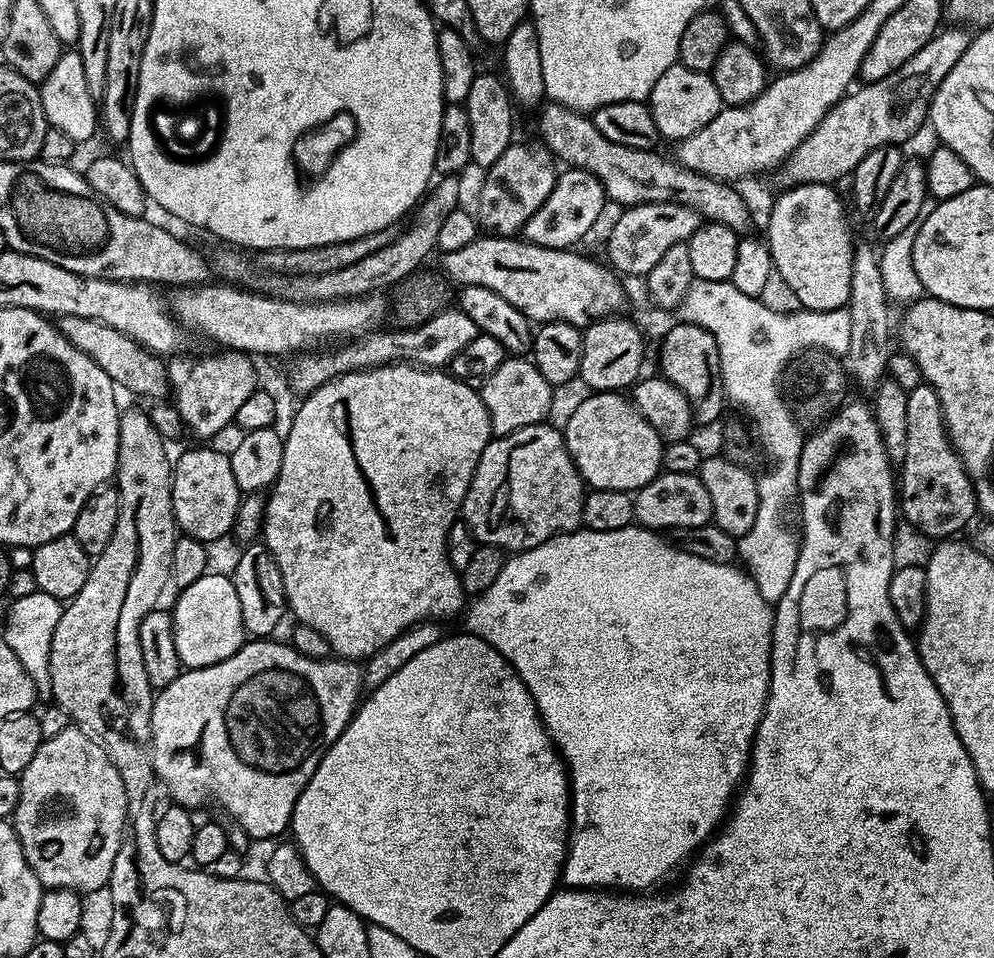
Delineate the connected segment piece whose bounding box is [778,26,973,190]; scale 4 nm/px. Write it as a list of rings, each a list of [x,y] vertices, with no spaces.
[[[964,26],[941,27],[932,40],[926,42],[926,46],[922,46],[922,50],[918,50],[918,54],[914,54],[914,58],[910,58],[894,74],[860,86],[864,88],[858,89],[859,87],[857,87],[855,90],[849,91],[848,95],[842,97],[828,111],[822,118],[822,122],[818,122],[815,130],[784,161],[778,172],[781,182],[784,183],[783,187],[791,190],[798,184],[835,185],[836,180],[842,179],[843,176],[844,179],[851,177],[858,162],[862,162],[862,158],[866,158],[866,154],[870,150],[887,144],[903,145],[903,140],[910,139],[920,127],[925,127],[928,119],[928,104],[932,100],[932,96],[938,90],[938,86],[942,86],[942,78],[946,78],[946,74],[950,74],[950,70],[954,70],[958,58],[962,58],[962,54],[966,54],[966,50],[972,44],[972,37],[973,33]]]

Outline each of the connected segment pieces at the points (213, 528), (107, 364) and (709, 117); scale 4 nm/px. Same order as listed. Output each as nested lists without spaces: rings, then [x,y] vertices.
[[[192,448],[180,457],[175,457],[172,469],[172,513],[177,529],[183,535],[203,542],[220,540],[227,532],[229,535],[236,525],[241,499],[242,493],[238,482],[234,482],[234,470],[230,466],[230,455],[227,451],[219,452],[216,448]]]
[[[78,314],[59,317],[58,327],[66,342],[70,342],[70,346],[82,350],[82,354],[98,362],[98,366],[102,366],[102,370],[110,374],[117,389],[124,391],[125,388],[136,396],[156,396],[152,398],[164,398],[169,395],[168,370],[165,361],[156,353],[149,352],[141,344],[134,342],[126,334],[100,324],[94,318],[78,318]]]
[[[679,62],[670,70],[666,70],[666,74],[658,78],[658,82],[654,82],[654,90],[648,95],[646,103],[661,137],[665,141],[672,140],[671,142],[690,138],[690,134],[698,134],[698,130],[702,130],[706,122],[714,122],[722,107],[718,86],[714,86],[711,75],[690,70]]]

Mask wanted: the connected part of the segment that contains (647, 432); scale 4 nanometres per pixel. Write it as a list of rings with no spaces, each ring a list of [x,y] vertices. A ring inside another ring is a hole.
[[[592,392],[562,424],[564,445],[576,463],[585,485],[595,490],[622,490],[635,493],[659,476],[660,459],[665,441],[642,418],[640,411],[627,395],[620,392]]]

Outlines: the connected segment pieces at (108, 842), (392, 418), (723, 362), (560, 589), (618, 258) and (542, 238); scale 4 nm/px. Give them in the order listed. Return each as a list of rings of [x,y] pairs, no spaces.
[[[70,726],[66,730],[62,730],[62,734],[54,734],[54,738],[42,741],[38,746],[38,754],[34,754],[30,766],[26,766],[26,770],[20,773],[18,777],[18,795],[15,798],[15,808],[10,815],[10,823],[12,829],[18,834],[18,842],[22,844],[22,854],[26,854],[26,862],[30,862],[30,870],[34,870],[34,874],[38,874],[38,878],[45,889],[72,888],[76,892],[87,894],[87,892],[96,892],[99,888],[101,890],[107,889],[108,880],[112,877],[114,858],[118,858],[120,843],[126,835],[127,818],[128,799],[126,798],[126,786],[122,782],[122,774],[118,774],[114,762],[108,757],[107,748],[99,740],[85,732],[83,728]]]
[[[403,362],[384,364],[380,368],[364,368],[361,372],[343,372],[342,375],[335,376],[330,382],[322,385],[322,387],[315,388],[313,392],[307,393],[301,400],[304,401],[301,402],[300,409],[297,410],[296,417],[293,418],[292,425],[289,426],[288,432],[286,431],[286,435],[284,436],[282,470],[266,496],[264,519],[262,521],[262,543],[274,558],[274,562],[282,574],[284,596],[288,600],[287,611],[291,615],[293,612],[297,616],[295,619],[299,623],[305,624],[306,626],[314,626],[314,630],[318,630],[318,634],[322,634],[322,638],[326,638],[326,642],[330,642],[332,651],[337,657],[345,660],[364,662],[367,661],[369,656],[372,656],[378,650],[382,650],[382,646],[386,646],[386,642],[394,642],[394,638],[398,638],[398,634],[402,634],[410,626],[420,624],[424,620],[439,621],[441,619],[440,616],[452,616],[460,607],[460,611],[465,607],[466,593],[463,586],[460,585],[460,574],[450,566],[450,562],[446,558],[446,534],[450,530],[452,523],[461,515],[464,507],[464,499],[468,493],[468,487],[474,478],[474,470],[482,458],[482,450],[486,450],[488,441],[493,439],[492,427],[490,426],[490,414],[482,402],[479,391],[469,381],[458,380],[455,376],[444,370],[418,368],[414,364],[406,364]]]
[[[693,279],[686,294],[680,297],[678,309],[679,319],[685,324],[702,326],[710,334],[714,334],[714,342],[718,342],[718,358],[720,359],[720,384],[724,395],[729,401],[735,396],[756,396],[756,404],[781,404],[786,399],[782,391],[782,377],[787,373],[789,364],[802,352],[815,350],[829,352],[843,357],[850,346],[850,314],[847,307],[841,306],[834,310],[809,312],[775,312],[763,299],[742,294],[729,281],[706,282]]]
[[[629,526],[622,530],[577,530],[564,532],[538,546],[509,555],[502,566],[502,574],[498,574],[494,583],[473,599],[476,600],[473,604],[471,601],[467,605],[467,631],[494,646],[494,650],[498,650],[498,654],[502,654],[502,658],[506,658],[520,675],[526,690],[534,698],[540,721],[568,770],[570,823],[568,855],[564,858],[562,873],[567,887],[627,890],[632,894],[655,889],[652,887],[662,883],[680,863],[683,865],[689,857],[699,853],[709,837],[723,825],[748,770],[752,741],[756,739],[768,701],[772,677],[774,608],[759,594],[755,582],[736,567],[735,563],[706,562],[694,554],[686,554],[686,550],[675,548],[659,531],[651,528]]]
[[[654,202],[653,204],[633,204],[625,207],[624,212],[612,224],[608,232],[607,263],[621,277],[647,277],[654,265],[670,250],[670,246],[687,242],[702,223],[702,218],[694,210],[686,206],[678,206],[670,202]]]
[[[565,167],[557,175],[554,190],[550,190],[546,202],[542,202],[542,206],[538,206],[536,213],[525,222],[523,239],[546,248],[571,249],[599,222],[604,204],[606,205],[604,187],[602,182],[598,182],[598,178],[594,178],[594,174]]]

